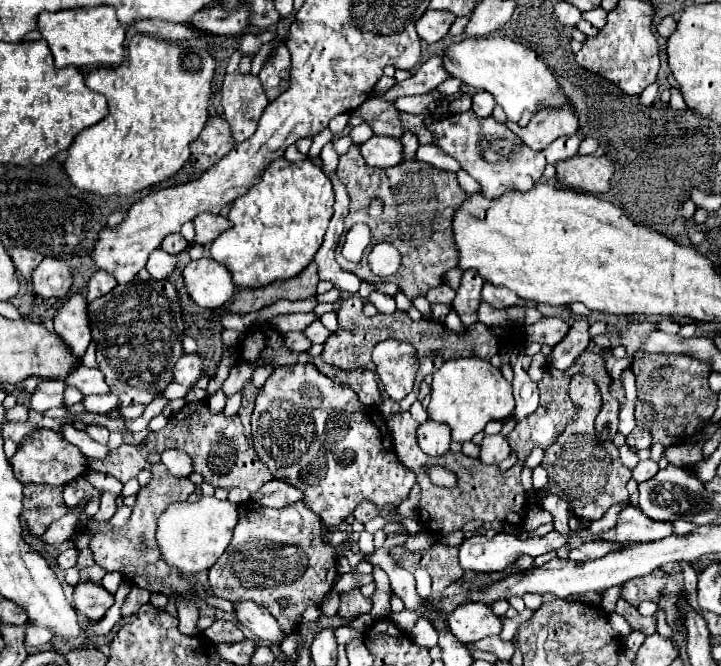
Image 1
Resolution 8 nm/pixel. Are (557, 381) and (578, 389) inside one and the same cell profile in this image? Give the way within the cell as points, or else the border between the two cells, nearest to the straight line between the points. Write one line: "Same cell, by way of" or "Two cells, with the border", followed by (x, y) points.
Two cells, with the border (545, 450), (554, 444), (554, 441), (565, 430), (566, 425), (572, 421), (579, 411), (575, 403), (571, 403), (568, 395), (570, 379), (579, 373)

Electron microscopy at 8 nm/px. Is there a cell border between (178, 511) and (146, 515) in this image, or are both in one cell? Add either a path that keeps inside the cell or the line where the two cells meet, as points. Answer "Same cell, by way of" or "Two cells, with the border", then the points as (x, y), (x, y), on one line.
Two cells, with the border (185, 577), (177, 568), (173, 568), (165, 561), (162, 561), (156, 541), (156, 529), (158, 519), (169, 507), (169, 504), (176, 501), (187, 501)

